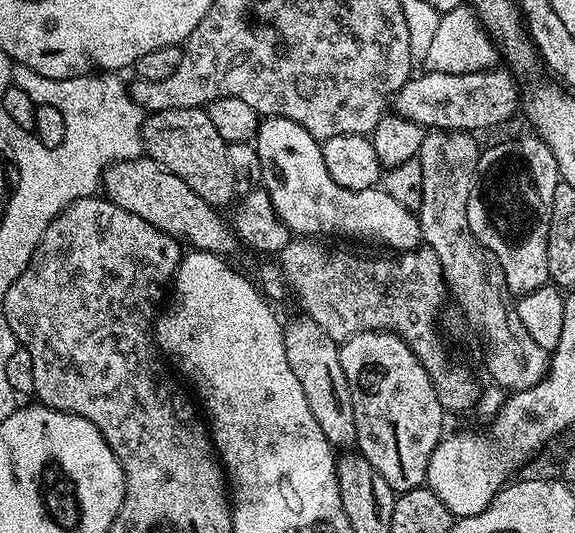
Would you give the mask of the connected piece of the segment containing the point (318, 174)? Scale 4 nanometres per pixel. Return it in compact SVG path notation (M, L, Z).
M279 116L265 117L254 139L260 157L262 186L272 198L273 208L291 233L298 236L340 234L388 244L393 251L419 247L422 227L417 215L395 202L375 186L368 190L346 190L333 182L324 164L321 143L299 123Z

